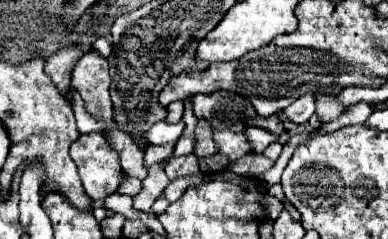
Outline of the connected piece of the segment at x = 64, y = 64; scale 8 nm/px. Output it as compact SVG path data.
M79 46L63 48L57 54L53 54L45 64L45 74L51 78L51 82L57 86L57 90L65 98L69 96L69 78L71 78L73 66L77 64L77 58L81 58L81 54L77 54L77 50L79 50Z

